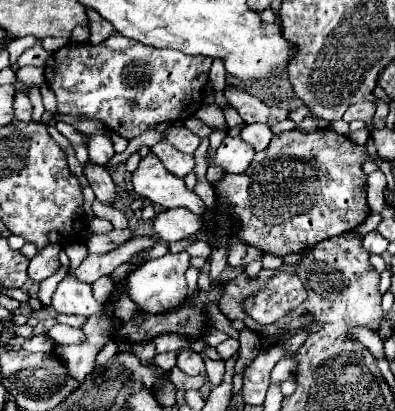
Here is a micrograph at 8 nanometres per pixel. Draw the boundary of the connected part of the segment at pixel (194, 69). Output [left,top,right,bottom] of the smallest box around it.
[44,34,212,140]

